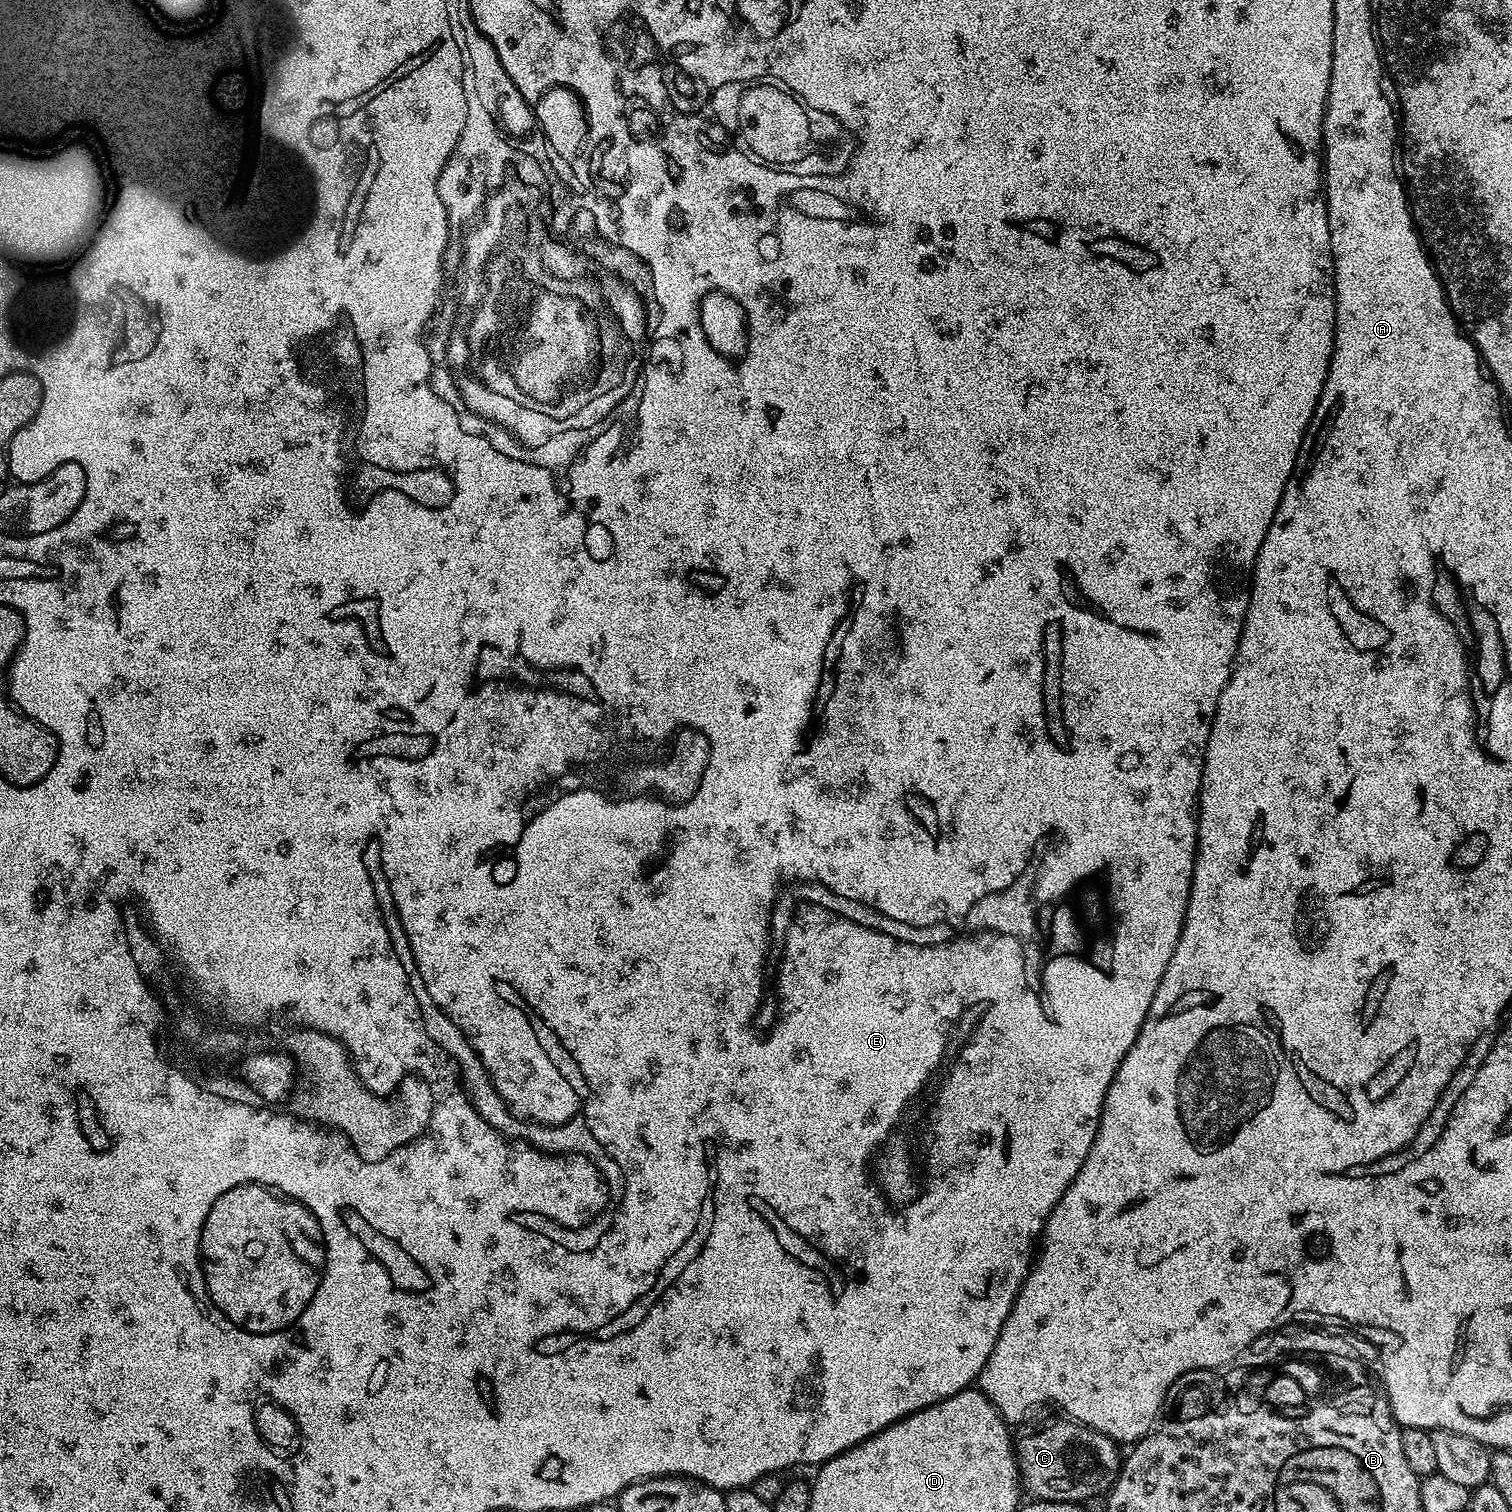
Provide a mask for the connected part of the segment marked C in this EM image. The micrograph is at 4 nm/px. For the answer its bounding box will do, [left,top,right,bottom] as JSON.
[1015,1418,1122,1502]

